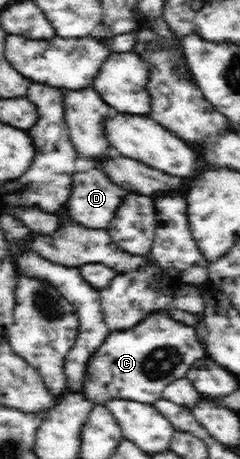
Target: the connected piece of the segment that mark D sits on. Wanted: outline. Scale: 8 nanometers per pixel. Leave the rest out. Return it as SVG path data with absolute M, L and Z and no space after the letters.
M97 167L89 171L75 173L71 195L65 208L71 211L71 220L91 229L105 229L115 217L117 207L127 195L125 188L113 185Z

